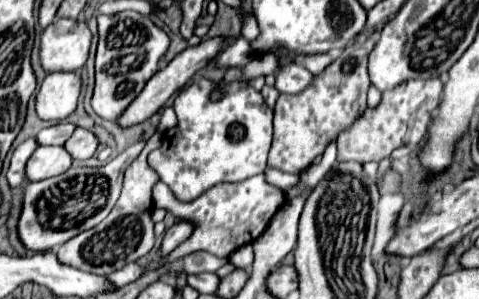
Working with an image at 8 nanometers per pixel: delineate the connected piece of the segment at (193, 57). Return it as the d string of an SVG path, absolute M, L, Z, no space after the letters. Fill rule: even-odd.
M212 38L212 40L200 42L198 46L190 46L190 48L186 48L184 52L180 52L164 70L158 70L158 72L152 76L152 80L144 86L142 94L138 94L138 96L134 98L134 102L124 110L124 114L120 114L120 118L116 120L116 124L122 126L122 128L130 128L130 126L136 126L136 124L146 122L150 116L154 116L154 114L168 102L168 98L170 98L172 94L176 94L178 90L182 90L182 88L194 78L194 74L196 74L198 70L202 70L224 46L226 46L226 42L224 42L222 38Z

